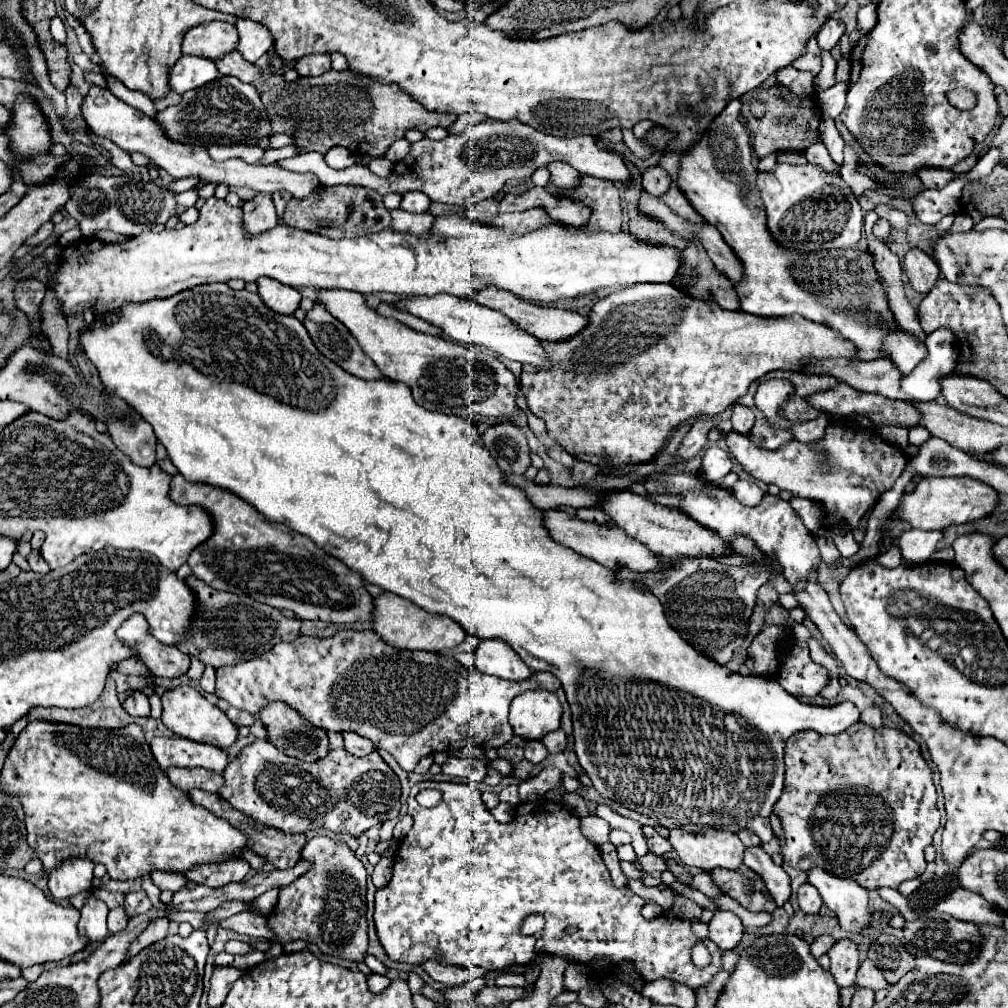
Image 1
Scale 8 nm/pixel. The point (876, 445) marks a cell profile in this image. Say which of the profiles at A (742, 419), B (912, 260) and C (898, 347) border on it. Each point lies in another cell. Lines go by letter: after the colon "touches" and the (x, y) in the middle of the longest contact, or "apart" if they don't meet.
A: touches (740, 432)
B: apart
C: apart

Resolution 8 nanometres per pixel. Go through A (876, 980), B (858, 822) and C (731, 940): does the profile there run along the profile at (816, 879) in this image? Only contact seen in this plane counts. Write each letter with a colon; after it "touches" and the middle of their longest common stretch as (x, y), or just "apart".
A: apart
B: touches (838, 876)
C: apart

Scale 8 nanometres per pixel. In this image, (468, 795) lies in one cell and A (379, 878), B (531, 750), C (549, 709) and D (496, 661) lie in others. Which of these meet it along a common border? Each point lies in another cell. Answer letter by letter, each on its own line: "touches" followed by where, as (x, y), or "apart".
A: touches (392, 875)
B: apart
C: apart
D: apart

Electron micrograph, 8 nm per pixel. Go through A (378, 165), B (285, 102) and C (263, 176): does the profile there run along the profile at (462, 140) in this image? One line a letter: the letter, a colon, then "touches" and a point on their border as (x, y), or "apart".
A: touches (379, 175)
B: touches (313, 151)
C: touches (299, 172)

